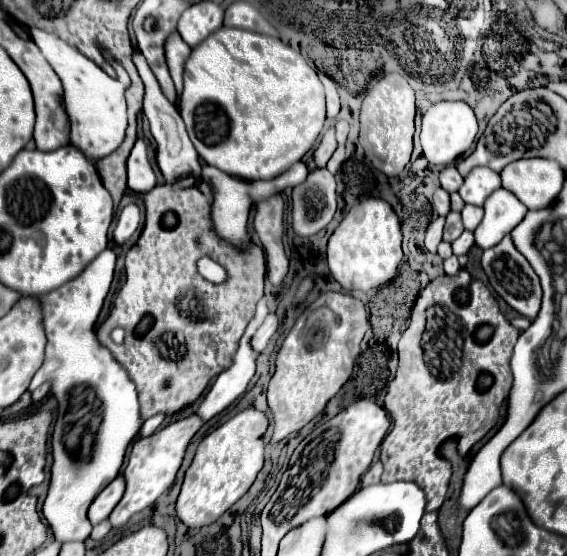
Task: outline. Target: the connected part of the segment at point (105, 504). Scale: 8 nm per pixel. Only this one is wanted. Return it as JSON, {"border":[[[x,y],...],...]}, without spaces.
{"border":[[[117,476],[117,478],[93,500],[93,504],[89,506],[89,520],[91,520],[93,524],[99,524],[99,522],[103,522],[105,518],[109,518],[109,514],[113,512],[113,508],[117,506],[117,502],[121,500],[123,492],[125,492],[125,480],[123,480],[123,476]]]}

